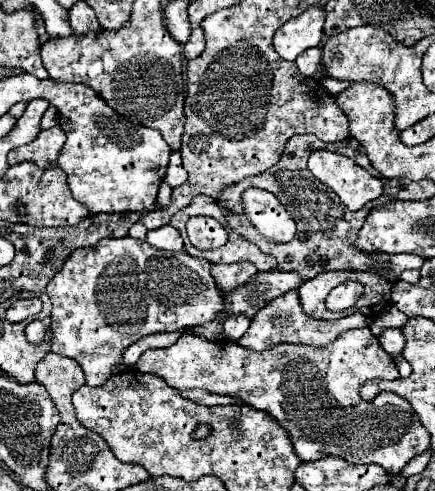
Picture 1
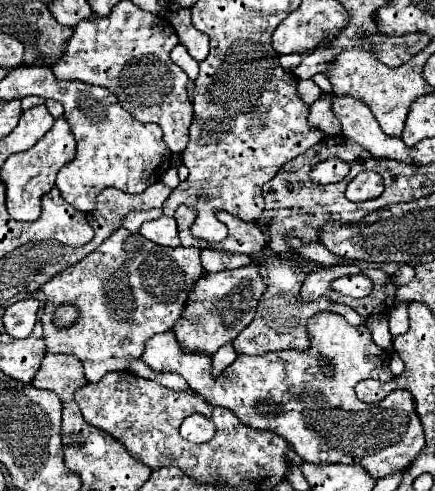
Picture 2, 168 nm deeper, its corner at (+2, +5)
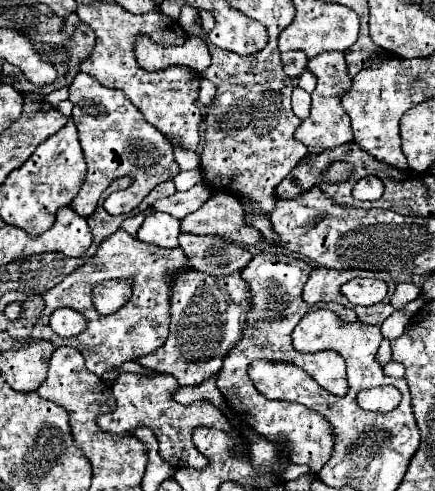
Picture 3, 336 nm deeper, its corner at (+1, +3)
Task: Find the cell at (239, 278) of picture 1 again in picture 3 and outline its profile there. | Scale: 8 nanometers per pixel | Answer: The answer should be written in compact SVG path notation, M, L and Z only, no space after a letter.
M180 233L178 243L192 269L214 277L242 271L252 259L252 253L246 247L214 235Z

